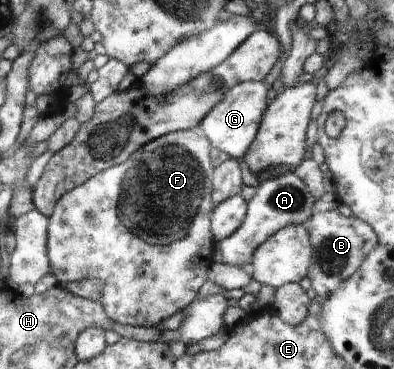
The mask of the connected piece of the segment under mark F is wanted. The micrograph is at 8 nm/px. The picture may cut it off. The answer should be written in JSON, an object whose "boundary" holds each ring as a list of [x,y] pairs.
{"boundary":[[[199,130],[173,131],[147,142],[124,162],[102,170],[101,173],[90,177],[85,183],[69,190],[58,200],[53,213],[48,217],[47,255],[51,264],[51,274],[56,276],[58,282],[65,284],[80,279],[100,279],[103,282],[103,293],[99,301],[104,307],[106,316],[113,322],[124,324],[124,326],[157,327],[162,320],[166,320],[172,314],[187,307],[199,296],[198,290],[202,284],[209,280],[207,274],[214,263],[212,250],[217,244],[211,231],[211,214],[215,207],[212,198],[213,170],[215,168],[210,163],[209,157],[211,147],[210,141]]]}

